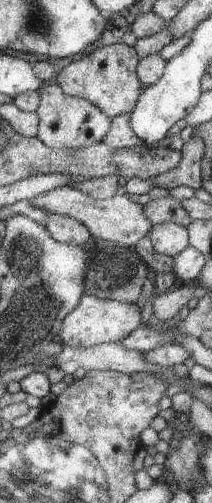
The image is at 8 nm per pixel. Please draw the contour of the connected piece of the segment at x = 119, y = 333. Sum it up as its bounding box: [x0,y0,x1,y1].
[59,295,142,349]

